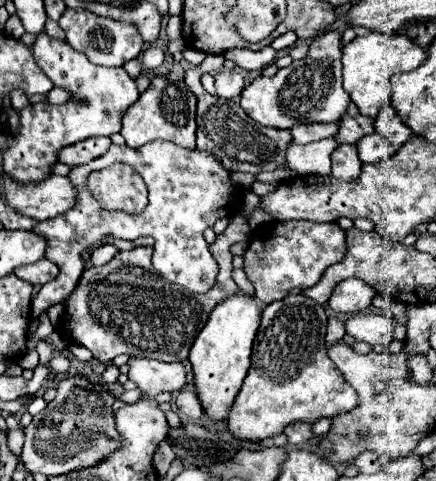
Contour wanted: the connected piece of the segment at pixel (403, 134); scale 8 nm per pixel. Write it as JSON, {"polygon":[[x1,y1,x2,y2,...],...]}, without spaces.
{"polygon":[[386,104,386,106,380,110,380,114,378,114,376,122,374,122,374,128,376,128,376,132,380,132,396,150,412,136,412,130,400,120,400,116,398,116,396,108,392,108,392,104]]}

